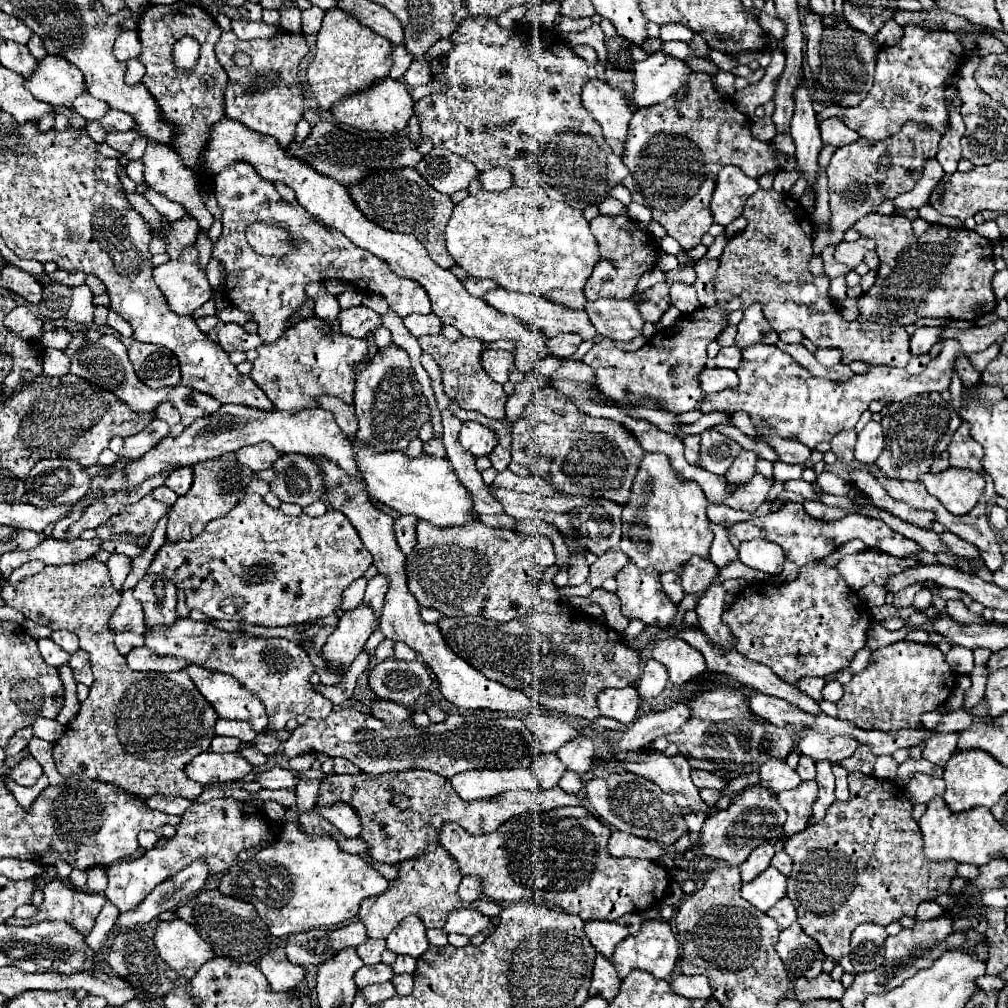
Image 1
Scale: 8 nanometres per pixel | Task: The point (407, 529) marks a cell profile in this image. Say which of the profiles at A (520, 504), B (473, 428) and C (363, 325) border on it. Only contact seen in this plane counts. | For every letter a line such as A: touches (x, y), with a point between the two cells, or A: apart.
A: apart
B: apart
C: apart

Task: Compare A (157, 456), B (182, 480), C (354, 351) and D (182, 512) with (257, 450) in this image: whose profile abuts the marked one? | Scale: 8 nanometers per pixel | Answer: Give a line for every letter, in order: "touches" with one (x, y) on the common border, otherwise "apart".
A: touches (257, 443)
B: apart
C: apart
D: touches (243, 464)

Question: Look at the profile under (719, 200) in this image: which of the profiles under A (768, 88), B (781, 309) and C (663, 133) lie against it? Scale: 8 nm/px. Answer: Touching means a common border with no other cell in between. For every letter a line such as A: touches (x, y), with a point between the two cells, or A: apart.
A: apart
B: touches (748, 198)
C: touches (716, 182)

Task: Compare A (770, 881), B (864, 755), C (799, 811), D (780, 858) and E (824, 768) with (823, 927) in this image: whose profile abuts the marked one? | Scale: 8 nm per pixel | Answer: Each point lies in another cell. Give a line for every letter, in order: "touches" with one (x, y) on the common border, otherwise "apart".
A: touches (786, 885)
B: touches (861, 772)
C: touches (797, 833)
D: touches (791, 862)
E: touches (823, 815)

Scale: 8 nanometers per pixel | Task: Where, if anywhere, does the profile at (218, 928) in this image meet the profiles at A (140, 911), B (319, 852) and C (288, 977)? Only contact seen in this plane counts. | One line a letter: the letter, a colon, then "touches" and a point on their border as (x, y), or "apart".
A: touches (187, 899)
B: touches (251, 904)
C: touches (264, 955)

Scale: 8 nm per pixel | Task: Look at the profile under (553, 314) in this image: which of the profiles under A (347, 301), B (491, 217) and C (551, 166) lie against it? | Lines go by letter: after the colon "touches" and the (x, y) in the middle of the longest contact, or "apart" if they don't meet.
A: apart
B: touches (541, 296)
C: apart

